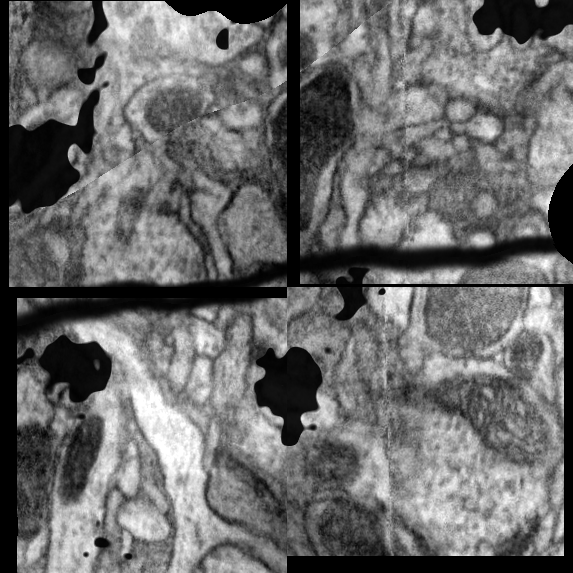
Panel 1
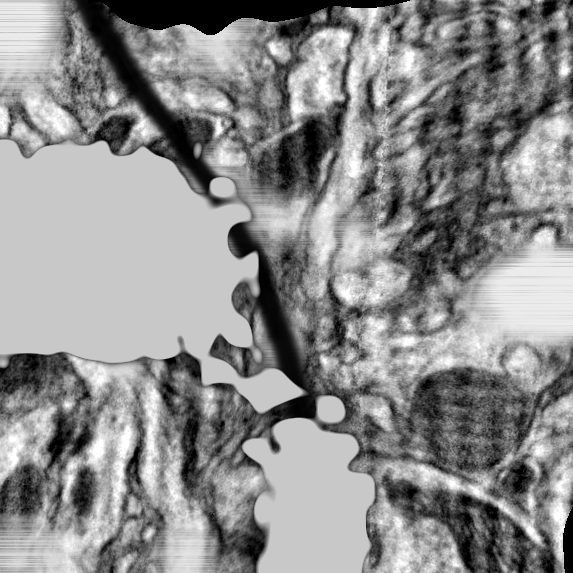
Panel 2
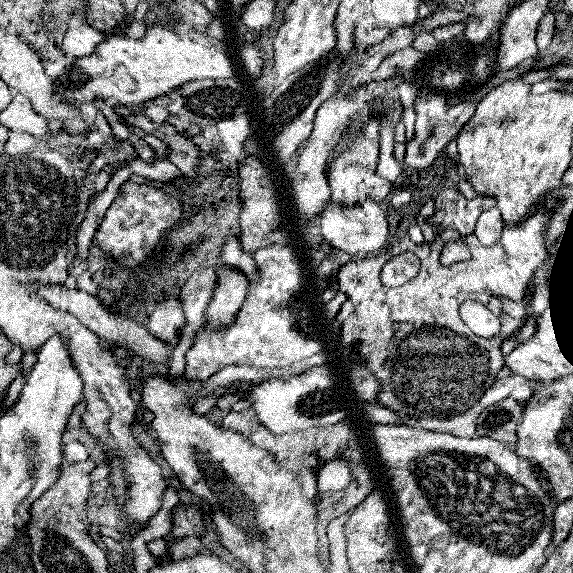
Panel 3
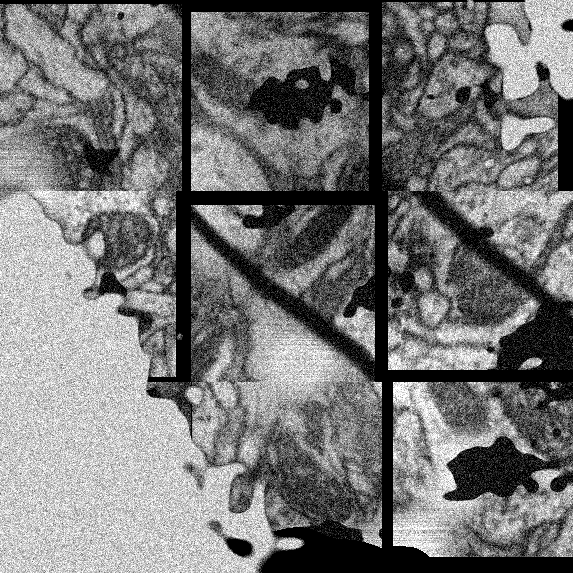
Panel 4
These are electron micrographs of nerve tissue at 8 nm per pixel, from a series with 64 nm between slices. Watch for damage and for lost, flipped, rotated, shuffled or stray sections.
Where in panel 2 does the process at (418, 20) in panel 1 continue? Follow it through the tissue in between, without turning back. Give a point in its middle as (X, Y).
(424, 84)

